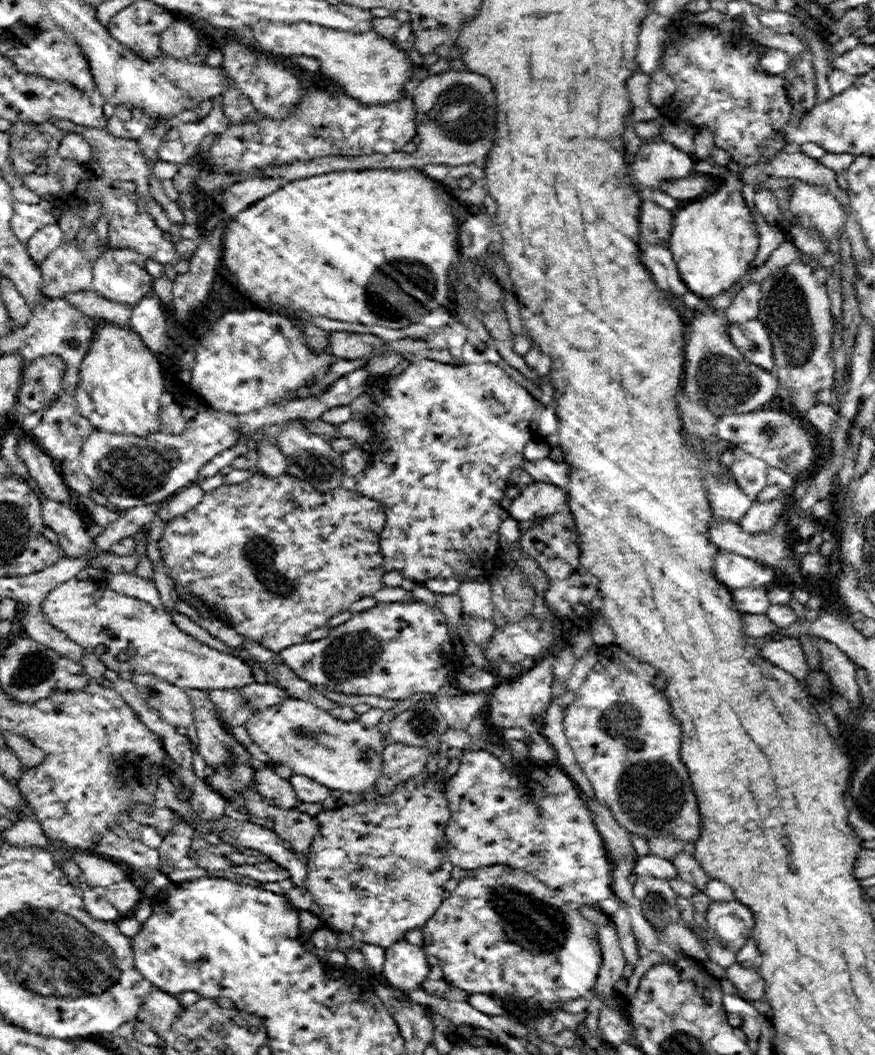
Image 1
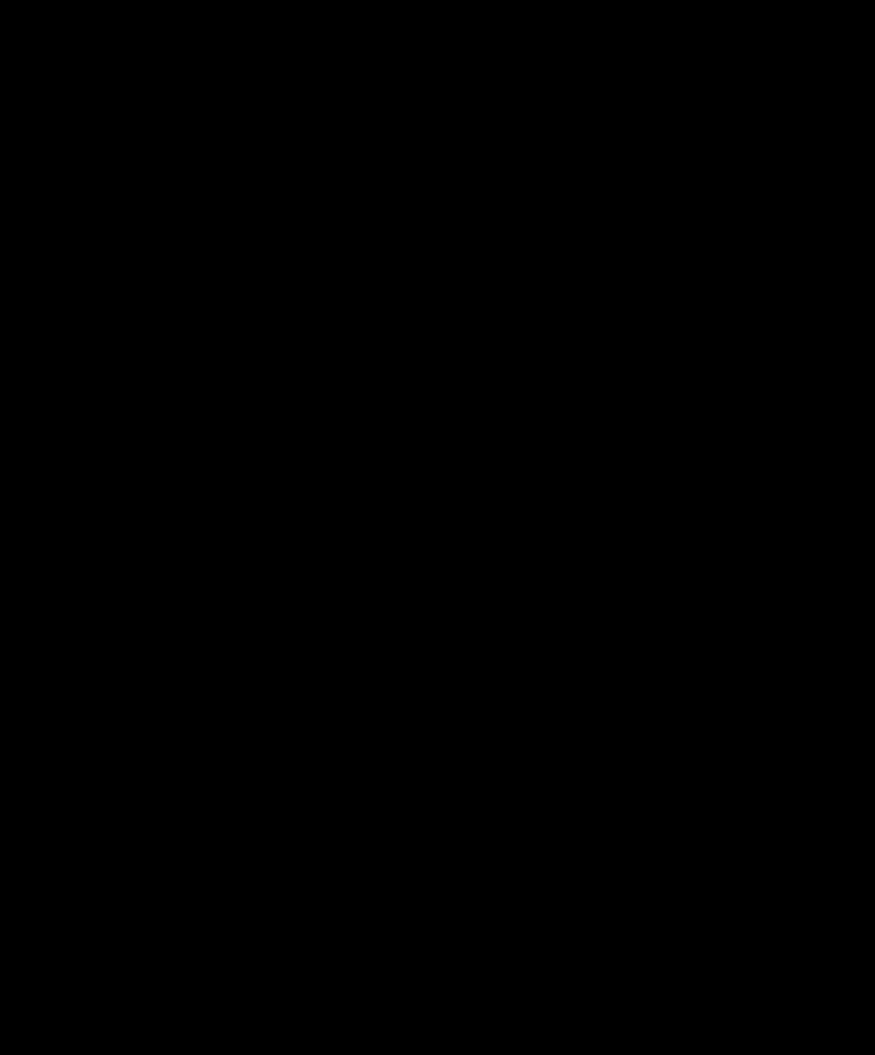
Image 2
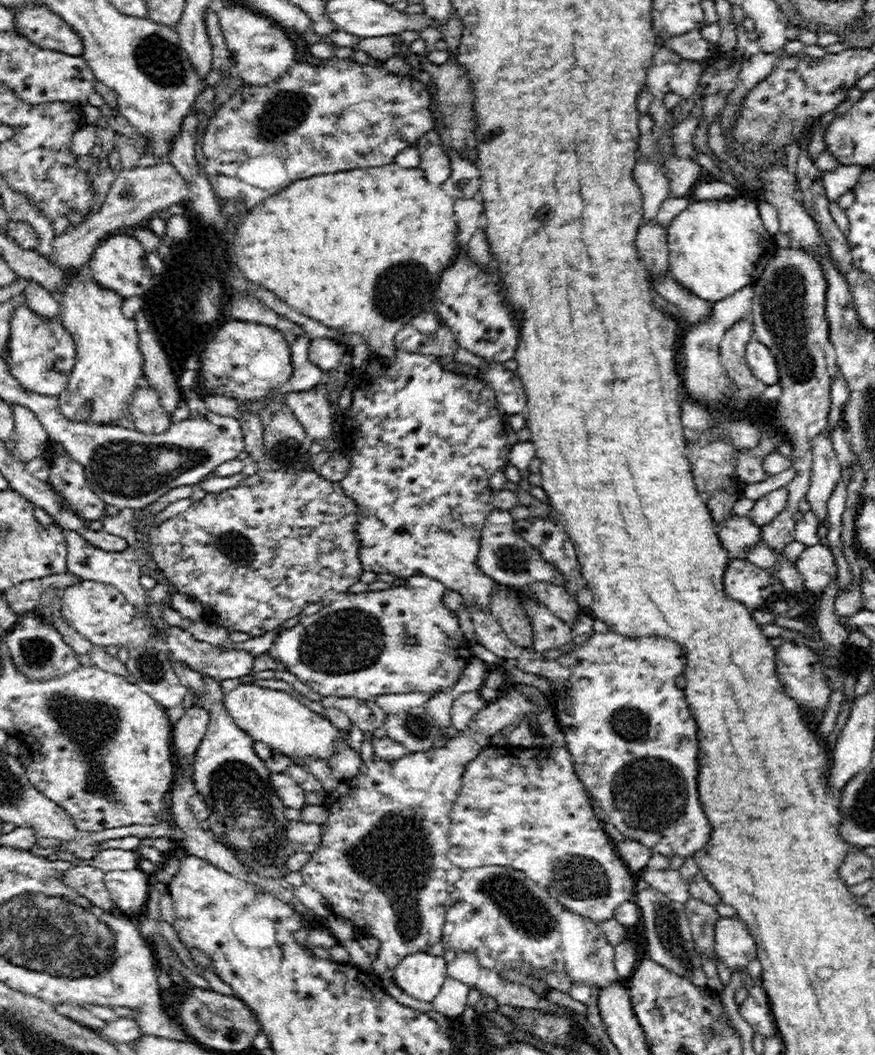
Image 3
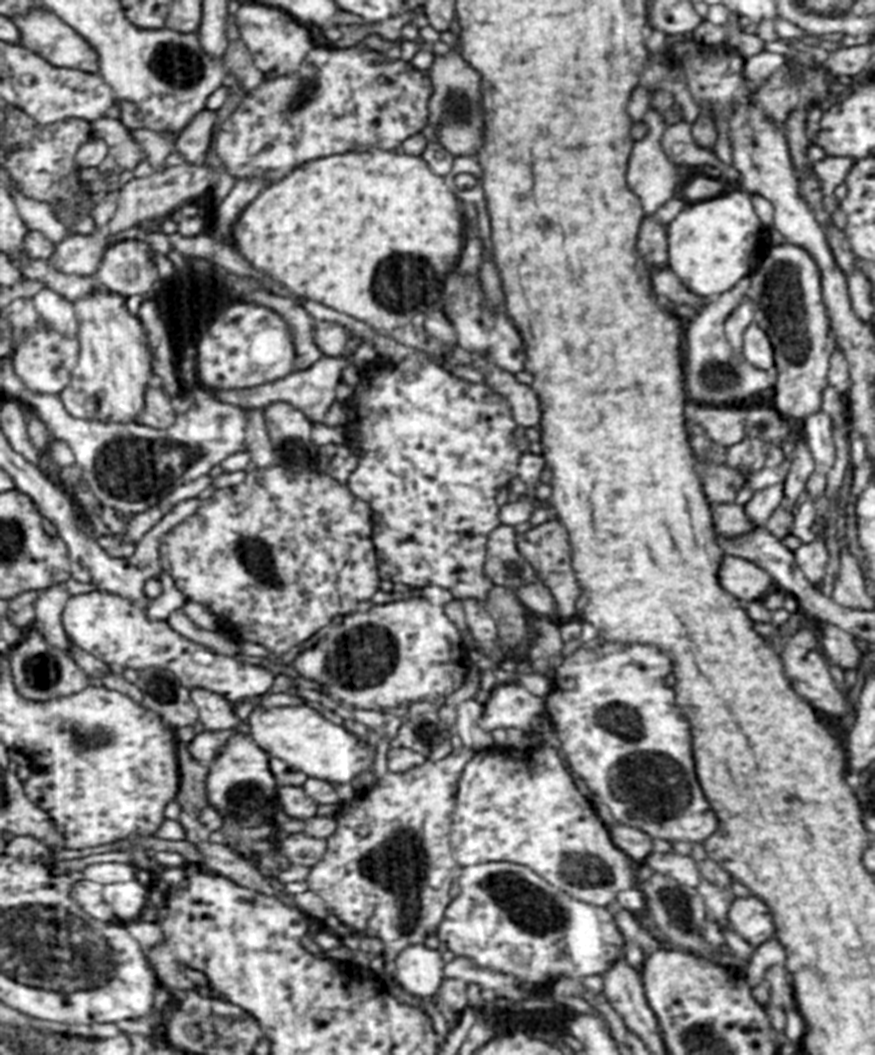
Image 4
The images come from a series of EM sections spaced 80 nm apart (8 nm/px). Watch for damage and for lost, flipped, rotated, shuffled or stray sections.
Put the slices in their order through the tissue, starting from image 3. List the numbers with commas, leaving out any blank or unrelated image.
3, 4, 1

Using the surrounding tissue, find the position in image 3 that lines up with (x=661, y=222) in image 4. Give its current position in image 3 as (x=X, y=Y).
(x=660, y=218)

